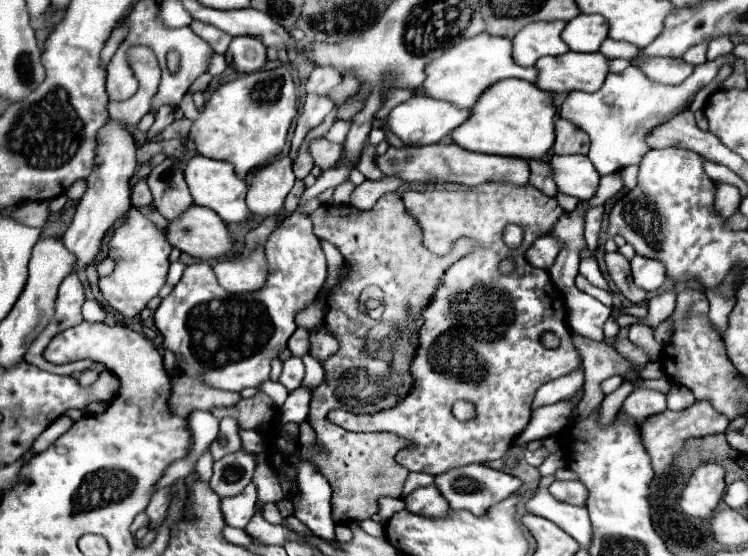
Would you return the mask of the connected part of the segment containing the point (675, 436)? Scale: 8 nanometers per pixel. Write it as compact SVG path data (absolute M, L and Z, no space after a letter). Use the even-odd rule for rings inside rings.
M695 400L695 404L691 404L689 408L685 410L679 410L679 412L673 412L673 410L665 410L657 416L651 416L641 428L641 434L643 434L643 440L647 444L647 452L651 454L651 460L653 460L653 470L655 474L667 474L671 470L671 464L673 464L673 458L677 456L677 452L681 450L681 442L685 438L691 438L691 436L707 436L707 434L721 434L729 428L729 418L721 412L717 412L709 400Z

